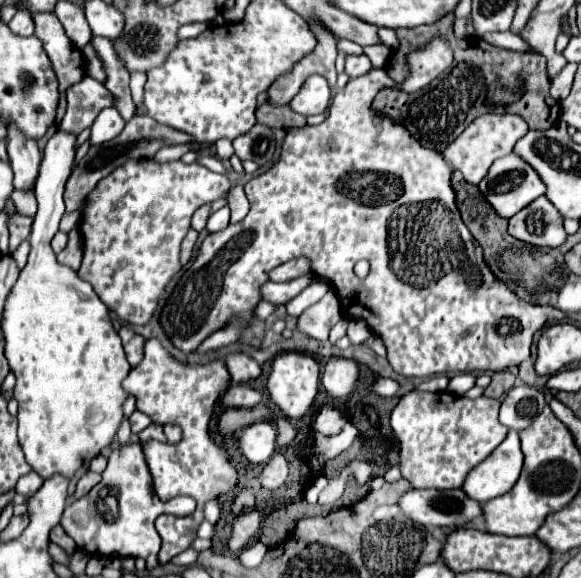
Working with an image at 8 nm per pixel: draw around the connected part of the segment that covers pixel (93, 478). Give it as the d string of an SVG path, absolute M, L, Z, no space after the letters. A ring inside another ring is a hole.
M86 471L80 479L78 479L78 485L76 485L76 495L74 497L84 497L94 485L100 483L100 473L94 473L94 471Z

